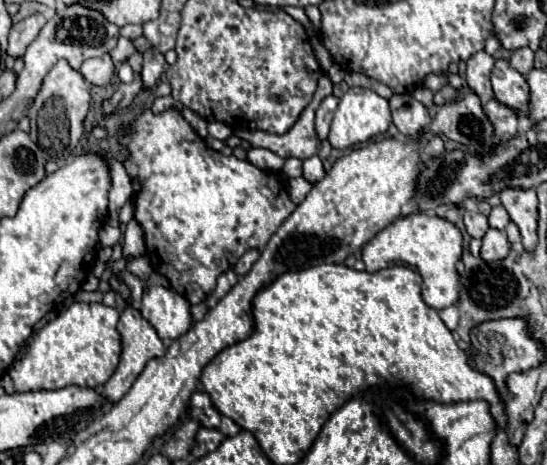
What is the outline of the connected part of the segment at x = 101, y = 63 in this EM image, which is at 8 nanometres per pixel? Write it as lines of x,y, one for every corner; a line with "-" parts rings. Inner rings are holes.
103,55
103,57
87,59
79,71
93,85
107,85
115,75
115,65
109,55

